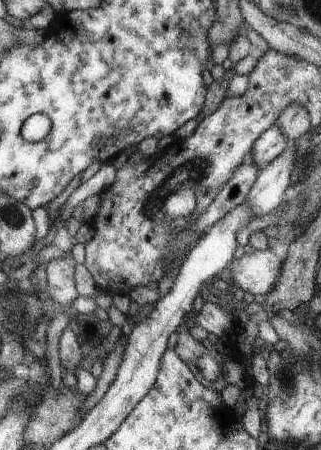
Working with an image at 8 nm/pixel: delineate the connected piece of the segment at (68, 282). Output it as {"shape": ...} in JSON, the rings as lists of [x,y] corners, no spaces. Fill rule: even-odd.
{"shape":[[[72,251],[62,258],[47,262],[46,272],[48,292],[51,300],[62,305],[69,305],[79,296],[75,285],[75,266],[77,262],[72,257]]]}

